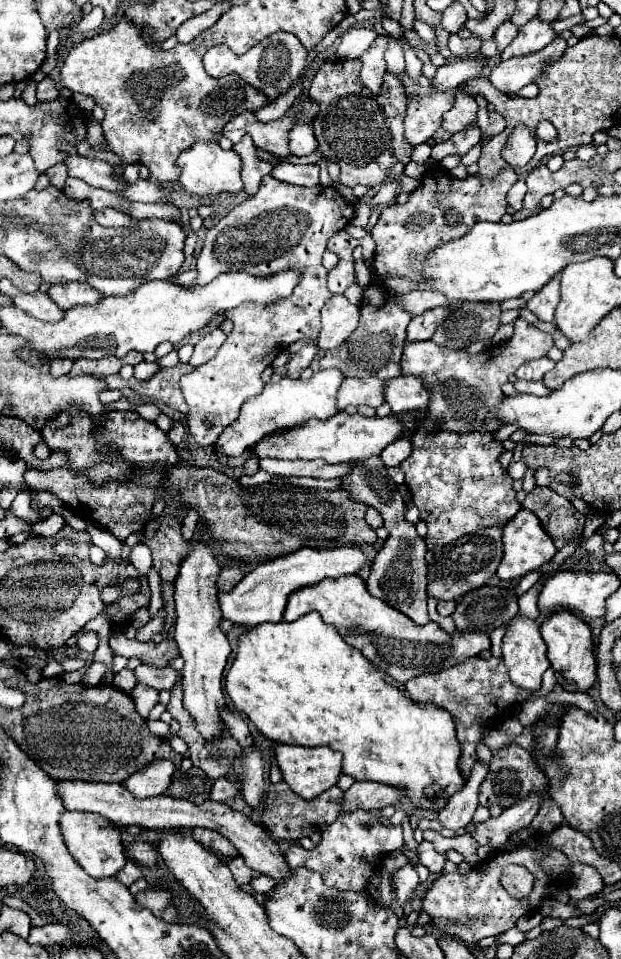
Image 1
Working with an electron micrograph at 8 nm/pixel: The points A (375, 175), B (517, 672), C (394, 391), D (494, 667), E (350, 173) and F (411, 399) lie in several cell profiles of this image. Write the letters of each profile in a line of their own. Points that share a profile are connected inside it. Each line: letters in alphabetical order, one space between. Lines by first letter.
A E
B
C F
D

